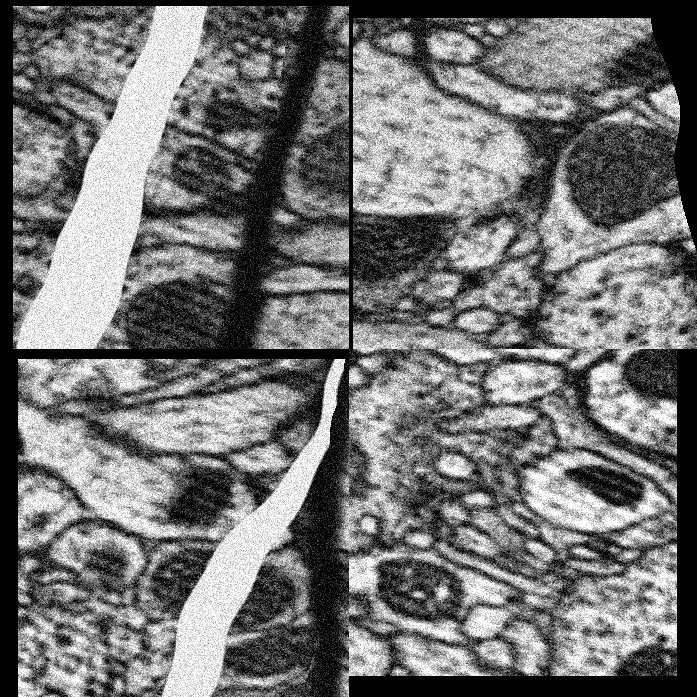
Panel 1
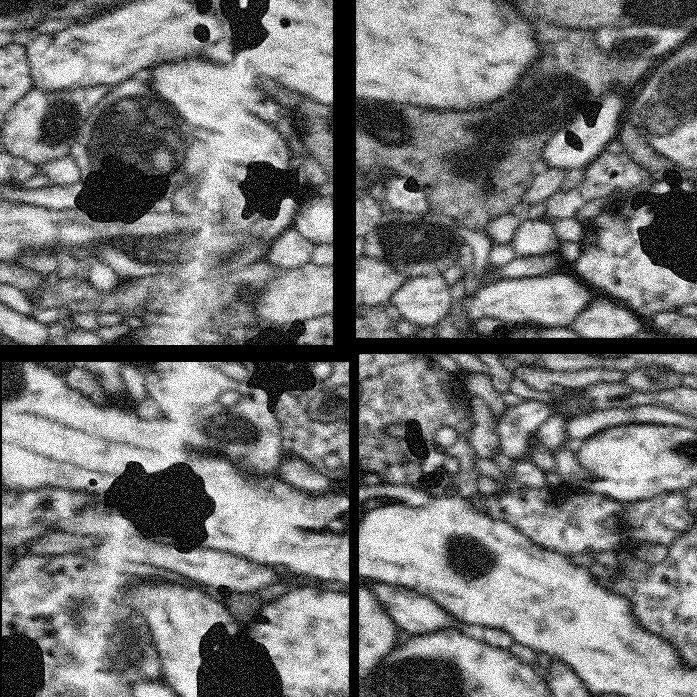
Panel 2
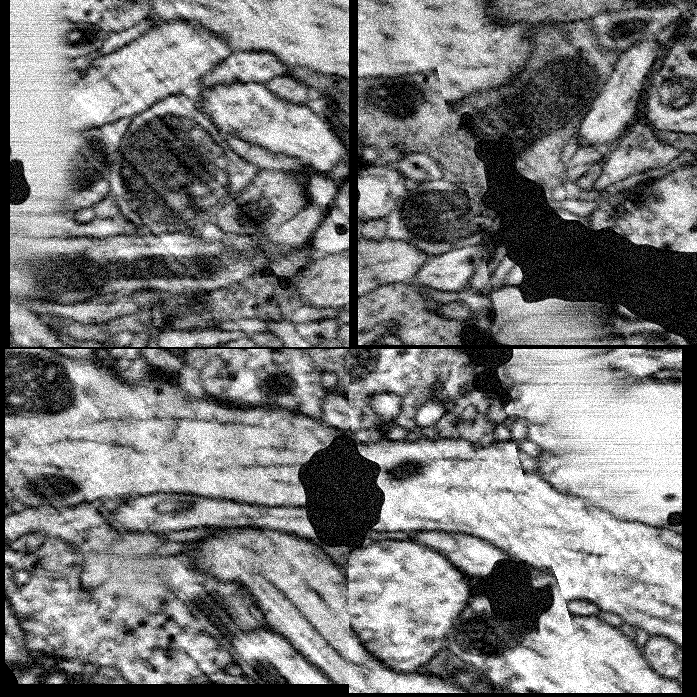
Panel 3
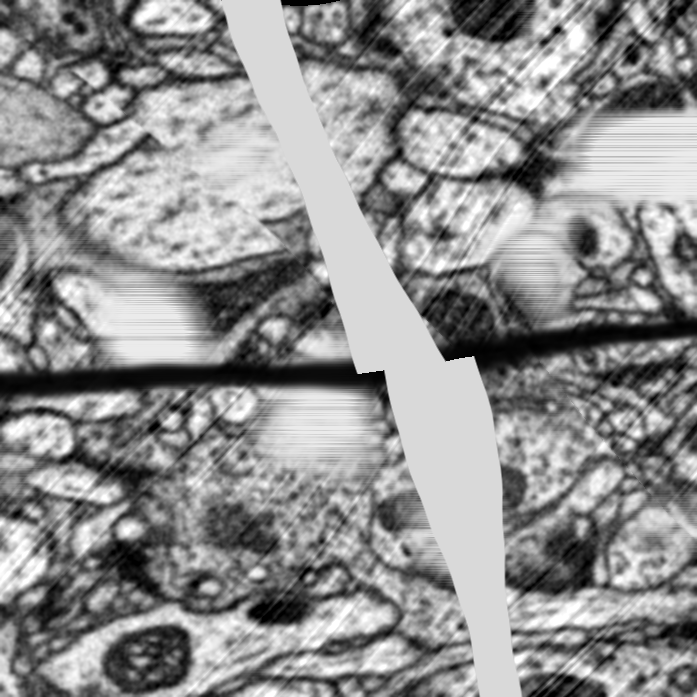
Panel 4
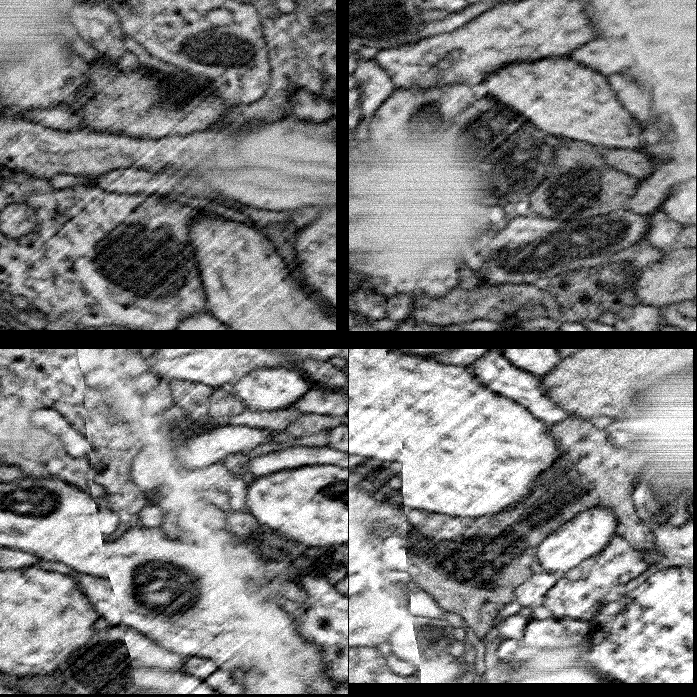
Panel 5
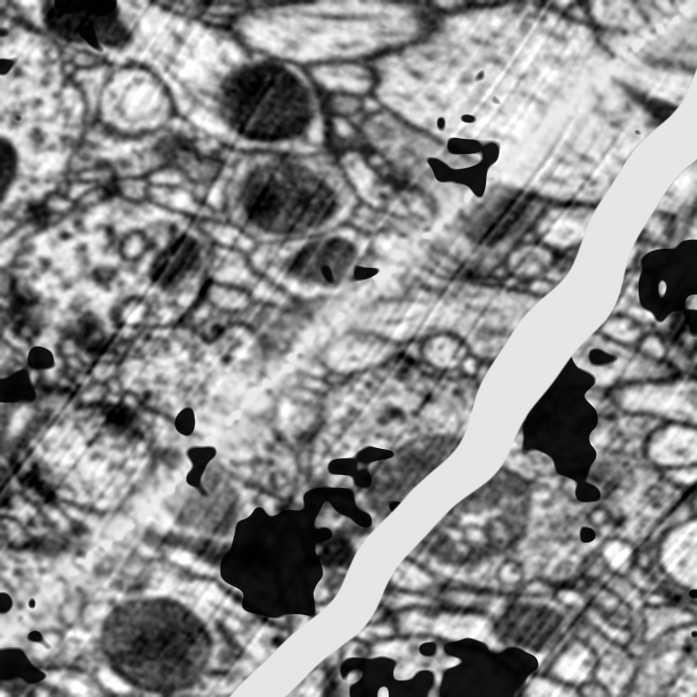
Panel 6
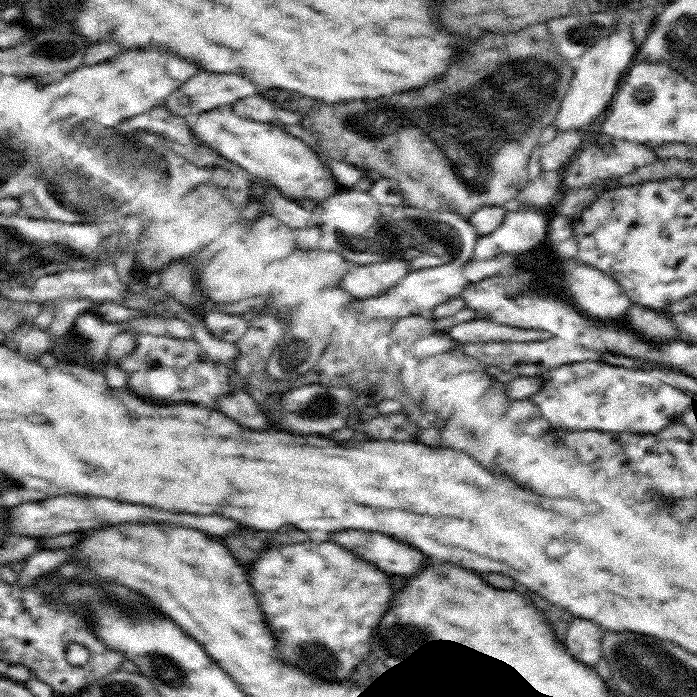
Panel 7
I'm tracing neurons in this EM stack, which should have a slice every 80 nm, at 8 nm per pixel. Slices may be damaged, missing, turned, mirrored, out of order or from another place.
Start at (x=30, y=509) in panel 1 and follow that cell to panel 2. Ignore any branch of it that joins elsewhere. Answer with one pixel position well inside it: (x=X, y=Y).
(x=41, y=127)

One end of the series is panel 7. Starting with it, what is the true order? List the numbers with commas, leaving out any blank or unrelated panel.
7, 3, 2, 5, 4, 1, 6

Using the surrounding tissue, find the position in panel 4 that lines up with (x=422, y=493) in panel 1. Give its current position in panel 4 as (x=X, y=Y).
(x=131, y=560)

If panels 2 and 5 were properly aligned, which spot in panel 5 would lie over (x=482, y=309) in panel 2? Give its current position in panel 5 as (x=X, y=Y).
(x=141, y=371)

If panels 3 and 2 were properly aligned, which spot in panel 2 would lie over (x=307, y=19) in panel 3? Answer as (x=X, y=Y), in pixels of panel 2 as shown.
(x=282, y=35)

